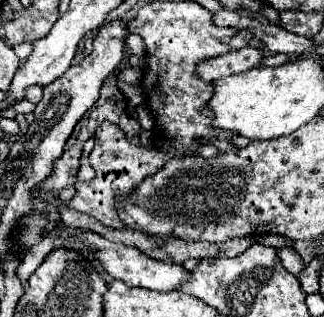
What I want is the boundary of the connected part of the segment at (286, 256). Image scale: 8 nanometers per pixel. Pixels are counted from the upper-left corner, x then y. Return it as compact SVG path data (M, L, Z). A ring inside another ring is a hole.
M283 248L283 250L279 250L279 258L281 258L283 266L285 266L291 274L295 274L295 276L299 276L301 270L305 268L303 258L301 258L293 248Z

